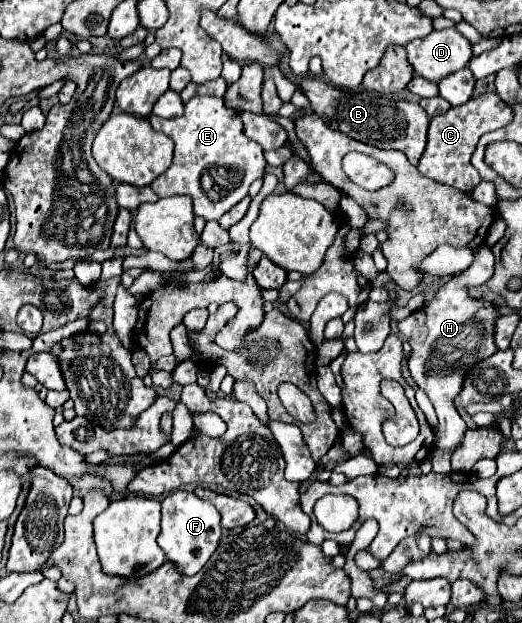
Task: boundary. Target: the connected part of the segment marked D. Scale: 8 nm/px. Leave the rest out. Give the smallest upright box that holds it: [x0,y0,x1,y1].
[406,28,472,82]

